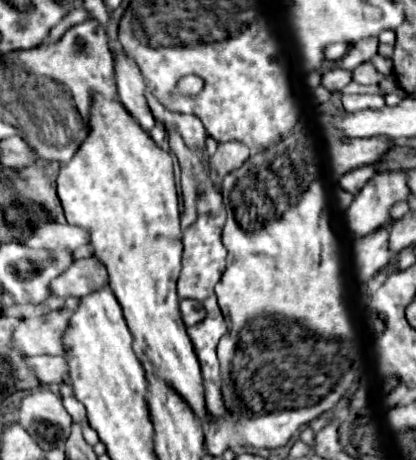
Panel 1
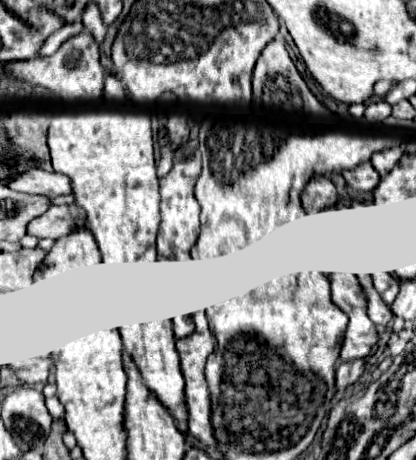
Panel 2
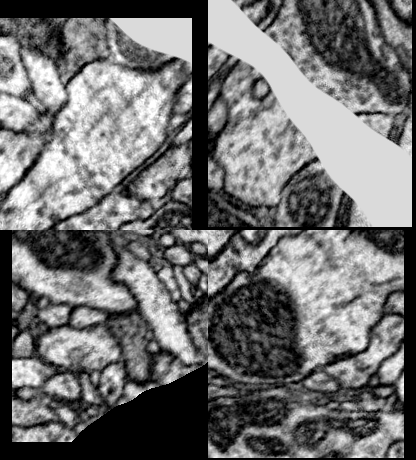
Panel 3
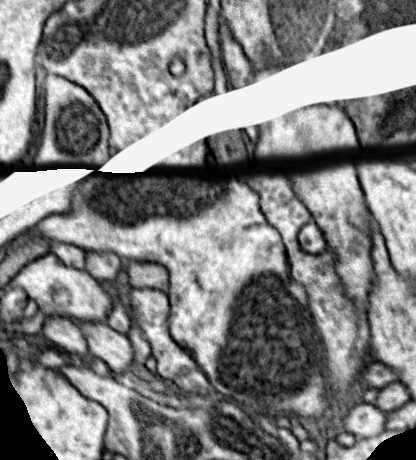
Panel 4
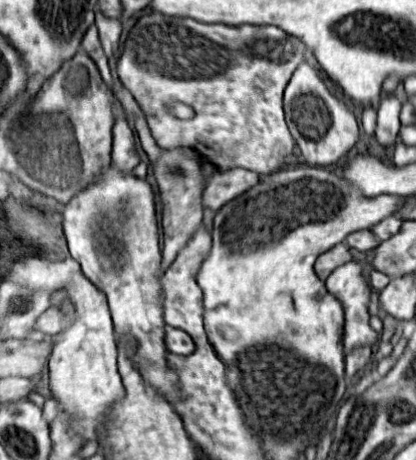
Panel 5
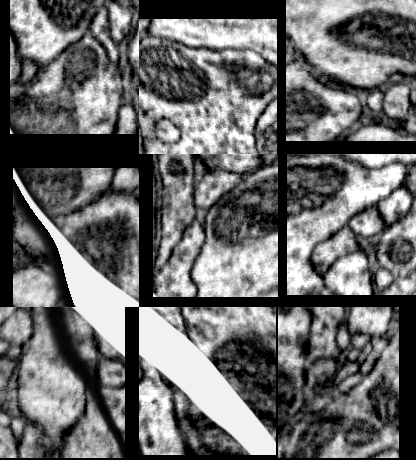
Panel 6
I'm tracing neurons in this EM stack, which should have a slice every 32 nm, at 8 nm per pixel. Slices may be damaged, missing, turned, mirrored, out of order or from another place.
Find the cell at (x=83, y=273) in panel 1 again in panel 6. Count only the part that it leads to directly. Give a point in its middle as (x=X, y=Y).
(x=16, y=328)

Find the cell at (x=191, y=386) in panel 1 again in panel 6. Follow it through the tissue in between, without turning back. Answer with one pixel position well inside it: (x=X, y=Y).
(x=101, y=248)

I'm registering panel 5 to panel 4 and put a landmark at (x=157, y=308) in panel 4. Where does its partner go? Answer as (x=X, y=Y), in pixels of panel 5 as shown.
(x=339, y=286)

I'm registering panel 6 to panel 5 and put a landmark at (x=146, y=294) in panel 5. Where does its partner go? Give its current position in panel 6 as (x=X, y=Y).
(x=80, y=325)

